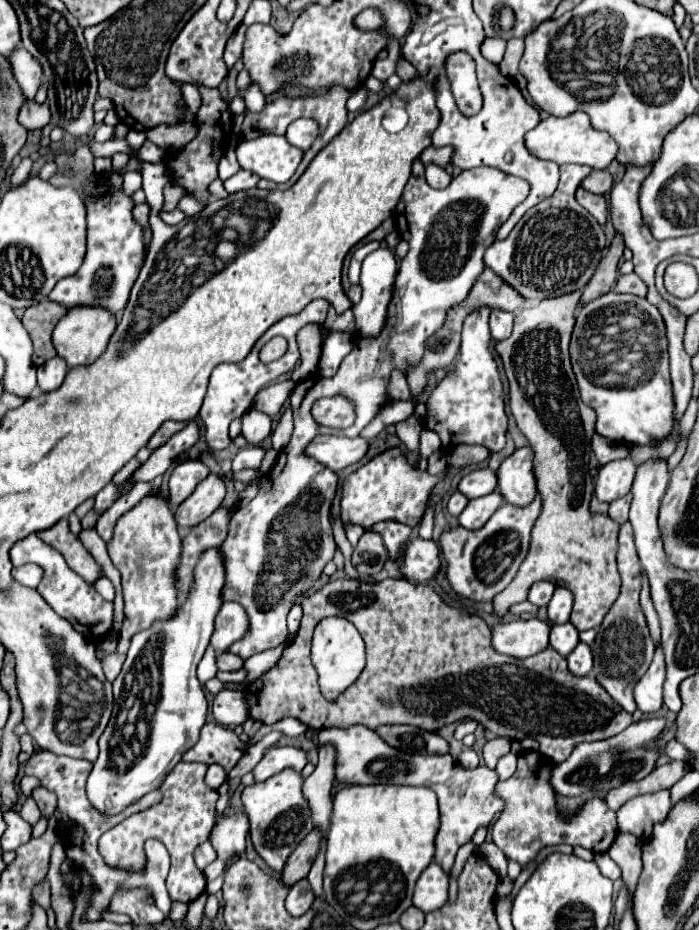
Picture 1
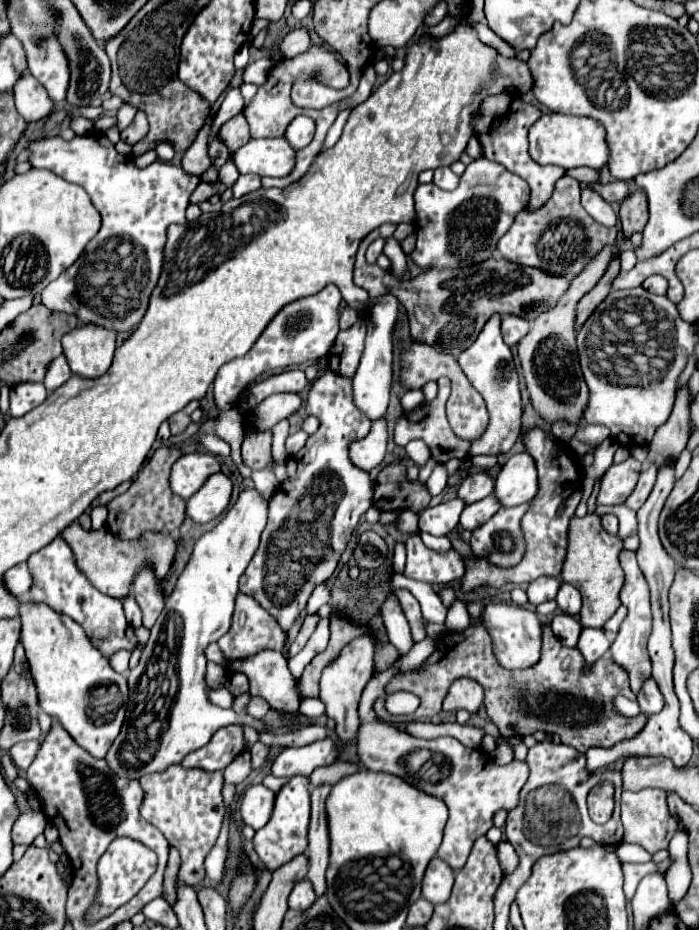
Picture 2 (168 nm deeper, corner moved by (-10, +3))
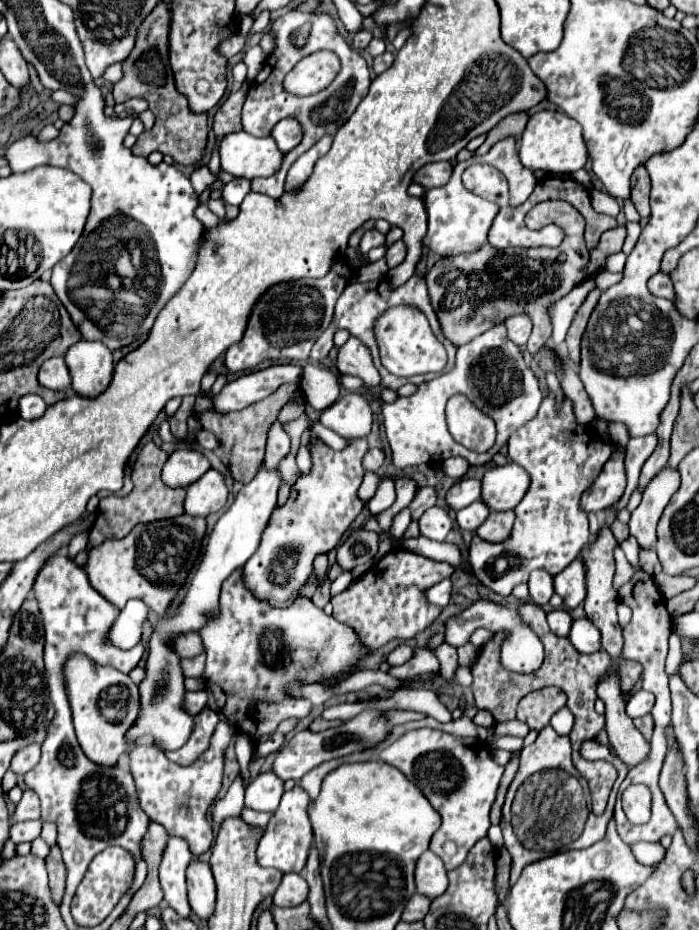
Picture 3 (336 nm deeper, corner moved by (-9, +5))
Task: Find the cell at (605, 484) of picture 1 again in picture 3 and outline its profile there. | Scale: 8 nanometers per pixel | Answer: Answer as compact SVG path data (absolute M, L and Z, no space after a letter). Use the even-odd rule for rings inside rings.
M615 455L599 473L595 483L581 495L581 509L585 513L597 513L621 499L625 489L625 455Z

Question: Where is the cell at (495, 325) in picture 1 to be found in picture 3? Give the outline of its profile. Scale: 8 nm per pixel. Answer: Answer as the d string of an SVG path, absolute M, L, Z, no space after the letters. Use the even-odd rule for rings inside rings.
M517 313L517 315L509 317L509 319L505 319L505 327L507 327L507 335L509 335L509 339L513 343L525 345L529 335L531 335L533 323L531 323L531 317L527 313Z

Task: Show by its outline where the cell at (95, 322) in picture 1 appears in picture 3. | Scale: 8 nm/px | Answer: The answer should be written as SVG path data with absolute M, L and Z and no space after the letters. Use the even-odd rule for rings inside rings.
M75 343L69 347L65 363L71 371L71 389L75 395L93 399L109 387L113 377L113 355L103 343Z

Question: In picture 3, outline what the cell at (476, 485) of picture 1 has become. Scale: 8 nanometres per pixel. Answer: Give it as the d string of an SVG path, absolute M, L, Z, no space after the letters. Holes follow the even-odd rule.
M467 477L457 481L445 495L445 503L451 511L459 511L481 497L481 481Z

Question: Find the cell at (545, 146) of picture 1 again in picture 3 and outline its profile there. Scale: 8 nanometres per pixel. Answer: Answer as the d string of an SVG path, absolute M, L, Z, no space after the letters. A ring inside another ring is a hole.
M539 111L535 115L531 115L521 141L519 141L519 159L523 163L523 167L531 169L531 171L545 171L545 173L573 173L577 169L581 169L587 163L587 147L581 135L581 125L575 123L573 119L569 119L565 113L561 111Z

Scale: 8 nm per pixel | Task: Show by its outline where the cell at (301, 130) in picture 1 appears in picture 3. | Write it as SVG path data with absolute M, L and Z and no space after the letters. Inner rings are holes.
M283 119L273 127L271 137L275 139L279 151L287 153L301 141L301 125L295 119Z

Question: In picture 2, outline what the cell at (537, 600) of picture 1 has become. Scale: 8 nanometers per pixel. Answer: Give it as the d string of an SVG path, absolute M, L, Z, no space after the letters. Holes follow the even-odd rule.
M538 577L528 585L528 599L532 605L556 599L560 589L560 579L556 577Z

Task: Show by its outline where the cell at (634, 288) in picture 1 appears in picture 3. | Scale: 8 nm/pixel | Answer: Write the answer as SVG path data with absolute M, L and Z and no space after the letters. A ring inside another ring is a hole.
M655 273L651 279L649 279L649 291L655 295L655 297L663 297L663 299L669 299L669 301L675 301L675 289L673 289L673 283L671 283L671 277L665 275L665 273Z

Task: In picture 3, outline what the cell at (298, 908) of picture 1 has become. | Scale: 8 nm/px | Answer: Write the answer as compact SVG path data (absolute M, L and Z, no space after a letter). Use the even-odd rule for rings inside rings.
M287 873L283 875L277 891L273 893L273 905L277 907L295 907L305 901L305 895L309 893L309 887L301 875Z

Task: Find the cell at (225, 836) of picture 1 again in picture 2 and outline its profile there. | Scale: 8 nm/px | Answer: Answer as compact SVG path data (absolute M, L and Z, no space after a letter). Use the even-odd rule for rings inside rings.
M260 783L248 787L248 791L242 797L242 805L240 805L242 823L252 827L254 831L258 831L260 827L264 827L268 823L272 805L274 805L274 791L266 789Z

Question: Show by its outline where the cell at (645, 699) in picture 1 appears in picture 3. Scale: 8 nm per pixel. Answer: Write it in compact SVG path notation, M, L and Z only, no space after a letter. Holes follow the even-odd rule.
M641 689L641 691L631 695L631 699L627 703L627 715L631 719L635 719L635 717L641 717L641 715L649 713L651 707L653 707L653 695L649 695L647 691Z

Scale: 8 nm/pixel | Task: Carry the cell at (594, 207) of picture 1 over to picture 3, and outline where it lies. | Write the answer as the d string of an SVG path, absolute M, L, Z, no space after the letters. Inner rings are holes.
M597 189L591 191L591 203L593 203L593 209L597 213L603 213L603 215L611 215L611 217L617 217L619 213L619 205L615 201L615 197L607 195L607 193L601 193Z

